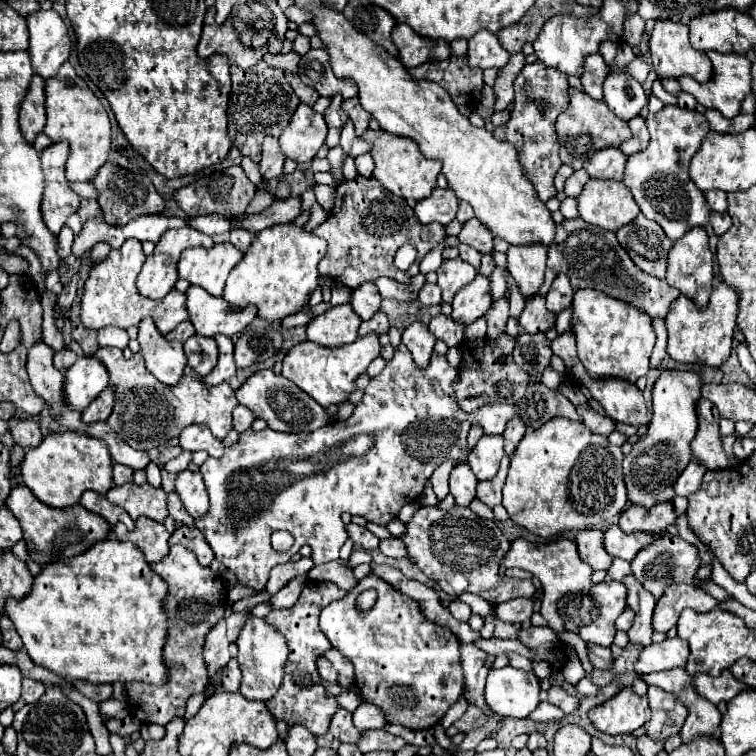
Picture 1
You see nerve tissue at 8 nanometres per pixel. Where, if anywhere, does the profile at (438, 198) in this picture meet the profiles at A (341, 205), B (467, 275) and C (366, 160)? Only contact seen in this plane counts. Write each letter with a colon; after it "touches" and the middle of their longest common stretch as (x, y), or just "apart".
A: touches (428, 223)
B: apart
C: apart

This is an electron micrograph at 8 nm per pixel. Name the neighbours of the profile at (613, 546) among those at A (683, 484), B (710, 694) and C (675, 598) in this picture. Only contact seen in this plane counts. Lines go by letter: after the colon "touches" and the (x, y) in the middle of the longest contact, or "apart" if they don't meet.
A: apart
B: apart
C: apart

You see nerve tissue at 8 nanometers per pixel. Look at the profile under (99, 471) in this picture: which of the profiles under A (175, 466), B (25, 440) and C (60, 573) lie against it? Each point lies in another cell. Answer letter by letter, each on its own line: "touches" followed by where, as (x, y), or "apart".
A: apart
B: touches (37, 446)
C: apart

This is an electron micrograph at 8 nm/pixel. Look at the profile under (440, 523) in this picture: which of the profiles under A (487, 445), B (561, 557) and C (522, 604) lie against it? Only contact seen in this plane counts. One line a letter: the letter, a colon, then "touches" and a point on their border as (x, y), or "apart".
A: apart
B: touches (505, 554)
C: touches (512, 599)

